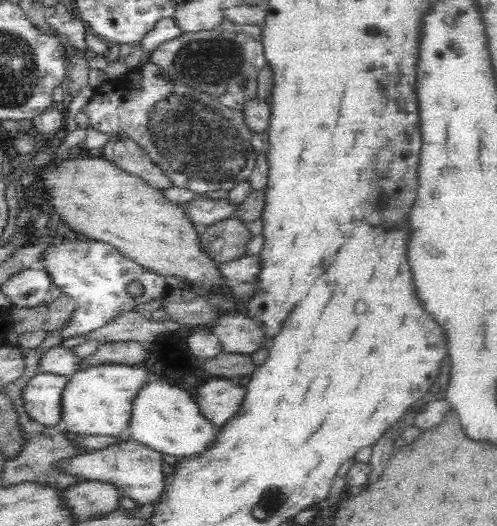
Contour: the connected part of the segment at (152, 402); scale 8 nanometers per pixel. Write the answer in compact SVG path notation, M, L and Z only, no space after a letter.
M159 379L148 381L138 393L129 427L134 441L167 458L172 455L179 459L192 459L212 449L220 433L219 427L200 412L198 402L186 390Z

